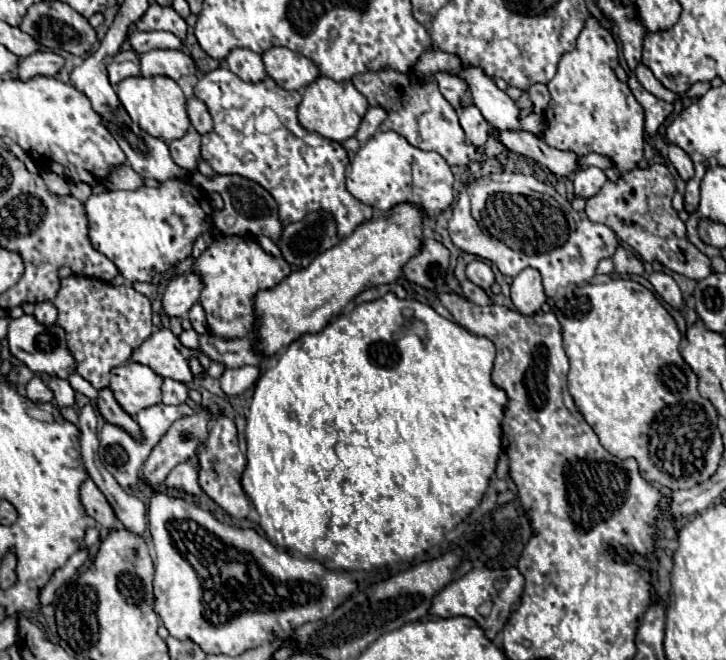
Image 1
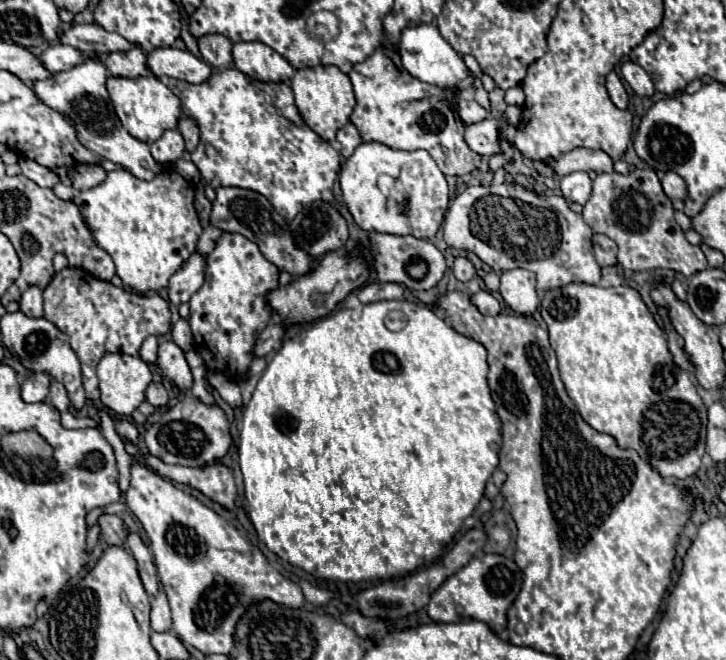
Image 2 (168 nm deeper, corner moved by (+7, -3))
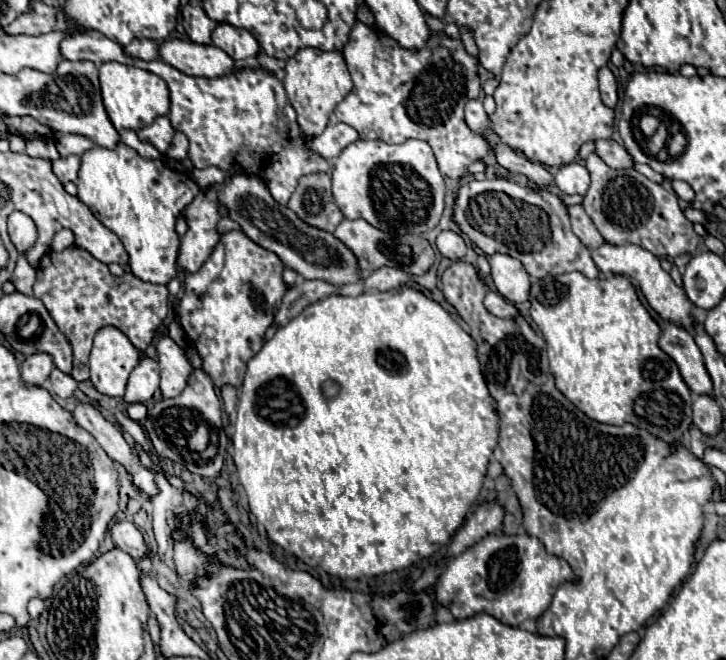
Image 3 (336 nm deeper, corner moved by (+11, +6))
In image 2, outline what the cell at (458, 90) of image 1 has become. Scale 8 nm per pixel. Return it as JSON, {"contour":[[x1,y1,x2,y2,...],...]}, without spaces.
{"contour":[[459,96,455,98,455,104,459,108,459,114,461,114,461,120,469,126,469,124,477,124,477,122,483,122,487,118,487,110,481,108,475,100,461,100]]}

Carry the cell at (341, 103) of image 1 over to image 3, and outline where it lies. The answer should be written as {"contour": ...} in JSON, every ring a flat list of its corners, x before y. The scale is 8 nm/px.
{"contour":[[313,47,301,49,287,61,283,83,289,101,297,111,297,121,307,137,317,137,325,131,335,107,347,97,349,89,353,87,343,55,337,51,319,51]]}

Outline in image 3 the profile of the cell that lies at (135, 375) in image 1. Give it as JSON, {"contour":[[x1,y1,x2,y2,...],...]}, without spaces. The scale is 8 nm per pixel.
{"contour":[[103,327,93,339,91,383,99,393,123,399,129,373,139,361,139,351,119,329]]}

